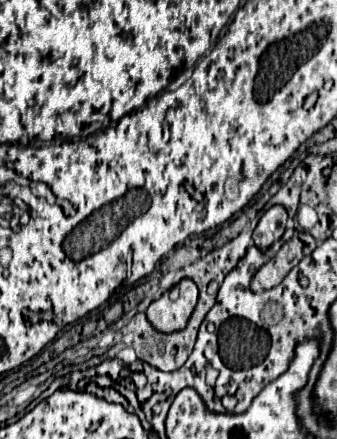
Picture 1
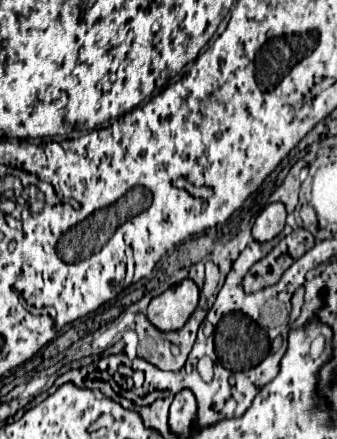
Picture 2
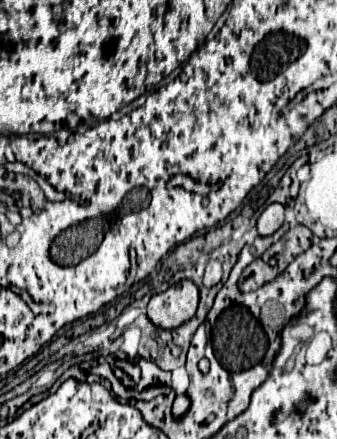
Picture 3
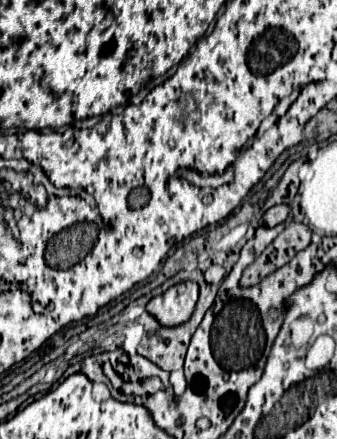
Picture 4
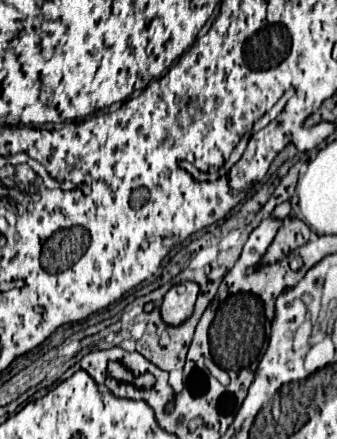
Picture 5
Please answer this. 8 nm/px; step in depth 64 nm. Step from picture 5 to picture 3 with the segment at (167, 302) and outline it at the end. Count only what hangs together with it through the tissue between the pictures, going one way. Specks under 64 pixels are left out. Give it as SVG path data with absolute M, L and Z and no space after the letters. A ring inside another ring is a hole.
M182 280L166 292L152 296L148 302L148 318L164 330L172 330L188 322L198 306L199 288L192 280Z

